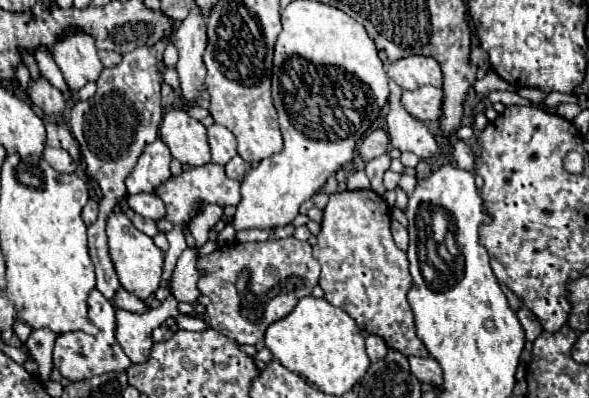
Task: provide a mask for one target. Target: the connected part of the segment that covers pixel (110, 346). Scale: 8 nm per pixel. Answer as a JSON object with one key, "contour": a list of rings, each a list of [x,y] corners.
{"contour":[[[93,290],[89,294],[89,318],[97,328],[95,336],[85,332],[69,332],[69,334],[59,334],[55,342],[53,364],[61,372],[61,376],[71,382],[79,382],[107,372],[125,372],[131,366],[129,356],[125,356],[125,352],[115,340],[115,308],[109,300],[105,300],[105,296],[101,296],[99,290]]]}

